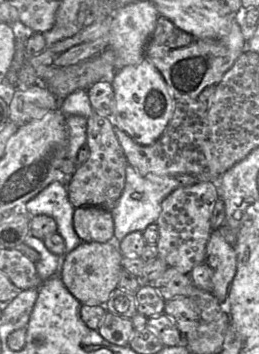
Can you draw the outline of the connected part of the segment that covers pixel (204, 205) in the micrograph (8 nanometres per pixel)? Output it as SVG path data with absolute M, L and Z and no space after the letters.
M198 181L190 186L179 187L162 202L156 221L158 226L158 258L168 267L189 275L192 269L205 262L206 247L212 232L210 218L213 205L219 198L217 181Z

